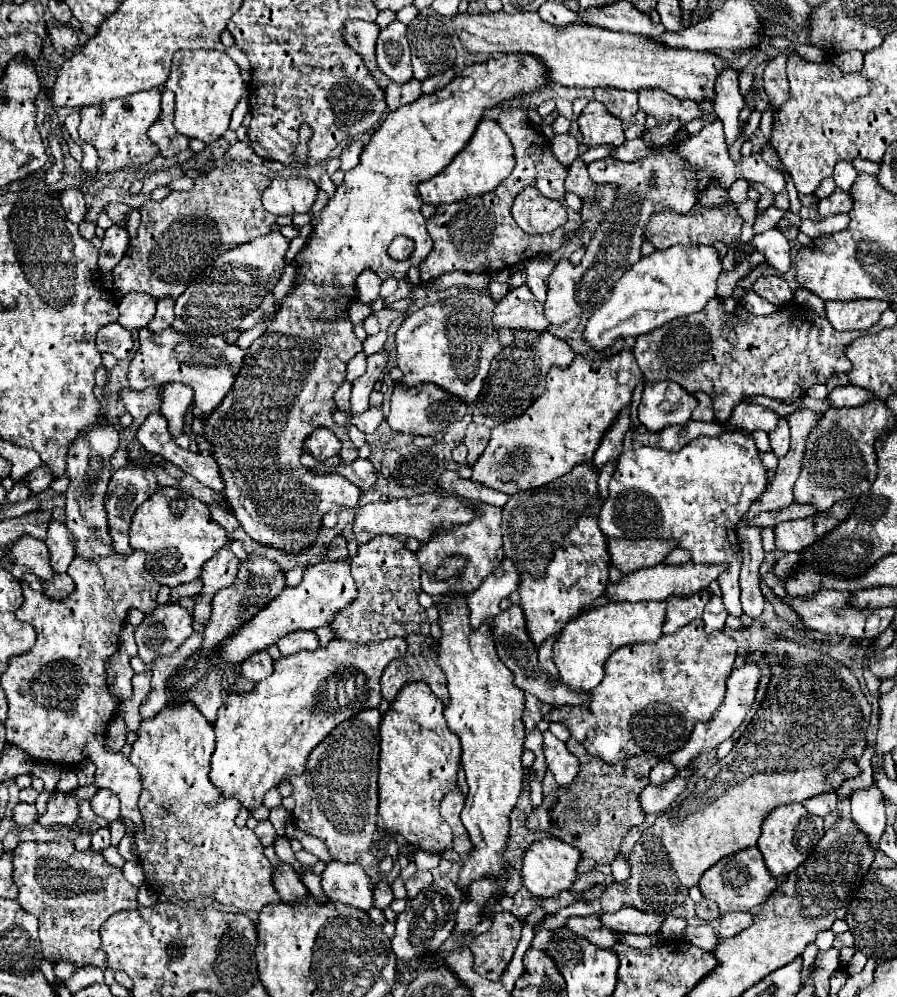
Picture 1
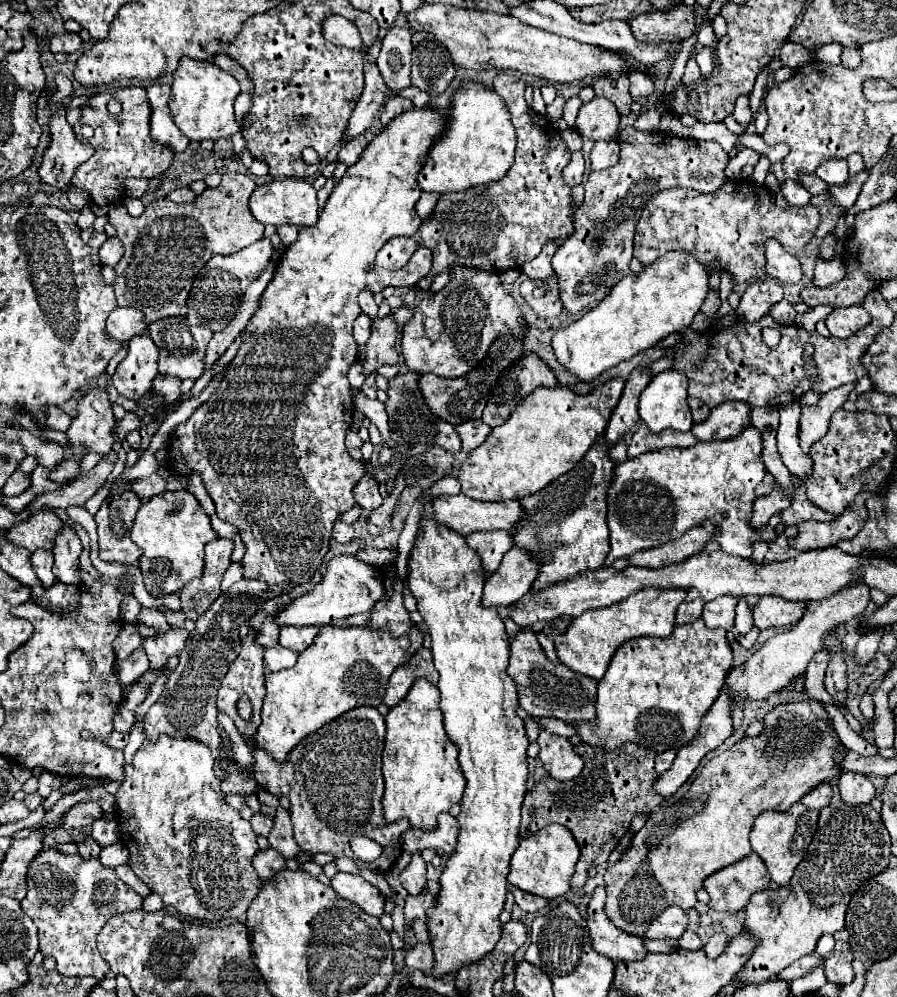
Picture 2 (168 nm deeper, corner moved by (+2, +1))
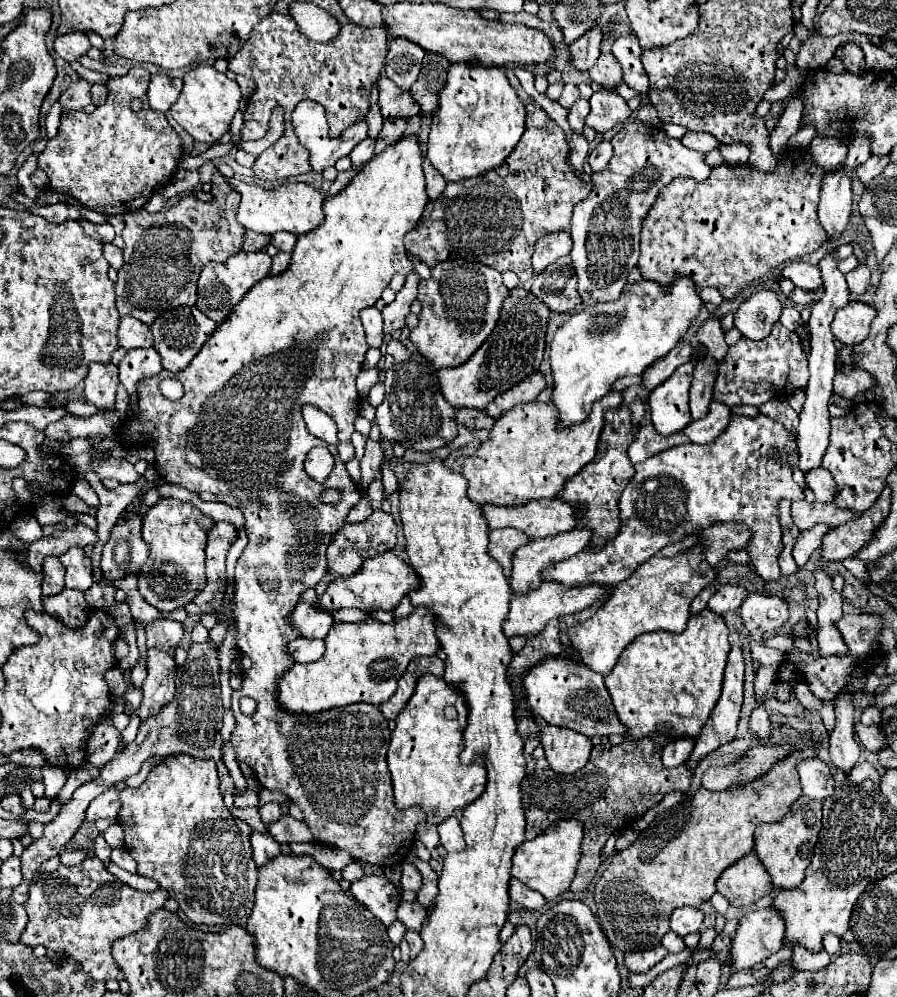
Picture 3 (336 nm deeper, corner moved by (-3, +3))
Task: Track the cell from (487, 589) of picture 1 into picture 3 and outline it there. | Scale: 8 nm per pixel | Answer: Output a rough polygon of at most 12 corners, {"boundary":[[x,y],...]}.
{"boundary":[[590,531],[532,539],[514,553],[510,589],[520,597],[542,571],[588,547]]}

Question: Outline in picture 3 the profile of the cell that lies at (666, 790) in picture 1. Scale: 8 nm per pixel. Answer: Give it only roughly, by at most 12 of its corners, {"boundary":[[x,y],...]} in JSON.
{"boundary":[[732,647],[722,695],[684,763],[734,739],[744,699],[742,649]]}

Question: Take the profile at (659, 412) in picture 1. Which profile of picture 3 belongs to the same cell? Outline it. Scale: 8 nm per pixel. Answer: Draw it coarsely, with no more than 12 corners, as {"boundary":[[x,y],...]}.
{"boundary":[[694,363],[674,371],[648,397],[652,423],[672,435],[692,423]]}

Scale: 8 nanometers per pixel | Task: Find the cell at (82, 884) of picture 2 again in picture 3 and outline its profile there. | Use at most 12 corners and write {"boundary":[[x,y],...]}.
{"boundary":[[98,857],[40,873],[22,943],[118,977],[114,939],[164,907]]}

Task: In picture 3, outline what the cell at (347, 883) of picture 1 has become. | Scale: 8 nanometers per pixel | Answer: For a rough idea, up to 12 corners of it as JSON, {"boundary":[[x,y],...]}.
{"boundary":[[384,875],[352,881],[350,895],[384,925],[396,921],[398,893]]}

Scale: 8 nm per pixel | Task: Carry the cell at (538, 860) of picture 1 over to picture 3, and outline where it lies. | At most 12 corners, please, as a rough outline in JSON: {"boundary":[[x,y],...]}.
{"boundary":[[556,821],[512,859],[512,877],[548,901],[568,891],[582,823]]}

